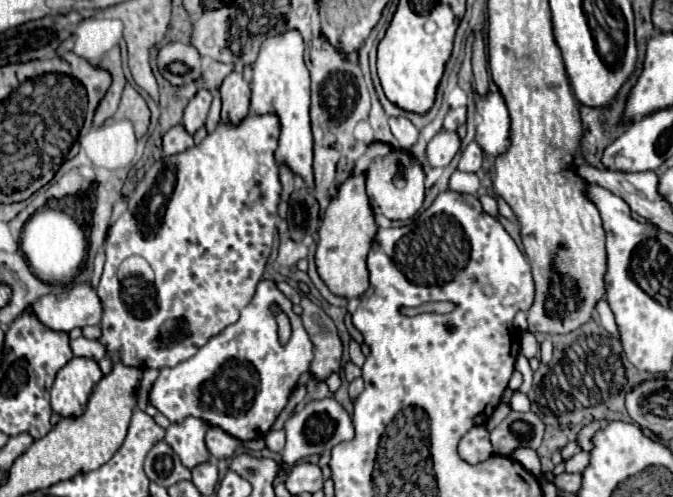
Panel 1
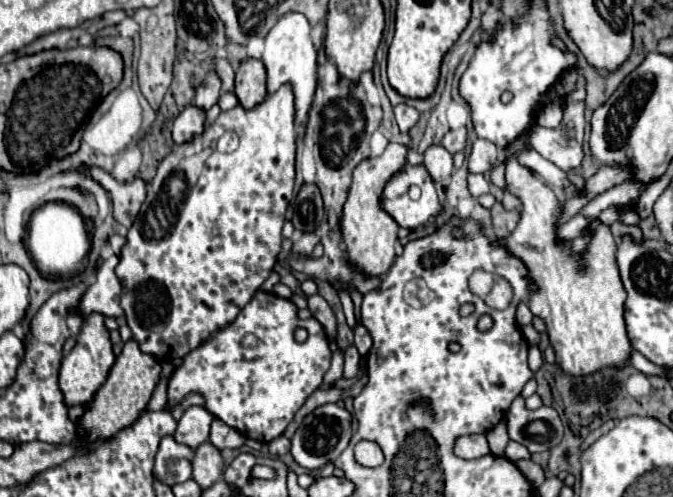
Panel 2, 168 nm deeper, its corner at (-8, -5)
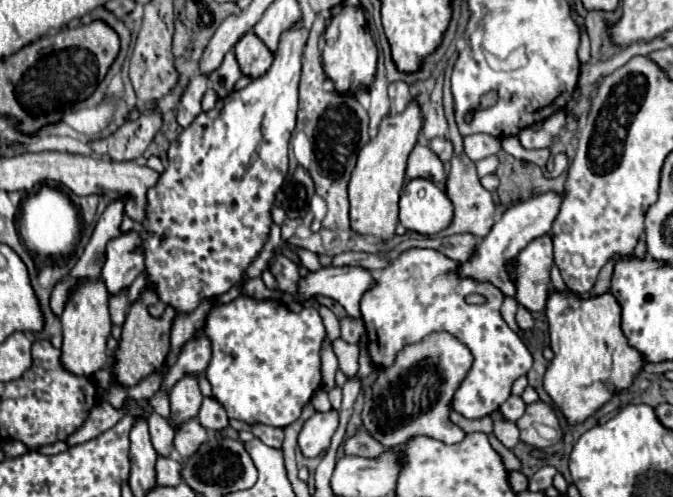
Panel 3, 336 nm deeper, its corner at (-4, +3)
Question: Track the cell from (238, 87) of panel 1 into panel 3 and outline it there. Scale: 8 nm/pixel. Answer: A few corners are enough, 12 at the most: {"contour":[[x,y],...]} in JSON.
{"contour":[[250,31],[236,45],[242,75],[256,79],[272,65],[266,45]]}

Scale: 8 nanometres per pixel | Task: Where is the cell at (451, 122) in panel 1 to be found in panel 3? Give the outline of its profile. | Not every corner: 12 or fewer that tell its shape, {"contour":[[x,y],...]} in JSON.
{"contour":[[446,137],[430,139],[430,147],[442,161],[454,153]]}

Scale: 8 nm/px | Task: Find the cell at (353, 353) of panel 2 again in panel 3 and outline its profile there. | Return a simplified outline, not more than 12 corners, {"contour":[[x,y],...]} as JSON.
{"contour":[[350,317],[340,321],[342,339],[358,343],[364,323]]}

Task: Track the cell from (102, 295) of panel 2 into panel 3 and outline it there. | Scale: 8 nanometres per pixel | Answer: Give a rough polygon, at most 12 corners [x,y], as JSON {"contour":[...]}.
{"contour":[[142,235],[108,241],[100,281],[110,295],[128,289],[144,271],[134,251]]}

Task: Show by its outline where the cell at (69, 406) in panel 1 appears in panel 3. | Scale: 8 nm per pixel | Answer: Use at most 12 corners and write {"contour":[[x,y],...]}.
{"contour":[[82,281],[60,317],[62,365],[108,365],[112,321],[102,281]]}

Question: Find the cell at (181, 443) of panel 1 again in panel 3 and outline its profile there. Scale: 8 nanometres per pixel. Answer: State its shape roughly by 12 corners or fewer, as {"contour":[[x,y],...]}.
{"contour":[[194,375],[170,389],[170,423],[198,417],[204,397]]}

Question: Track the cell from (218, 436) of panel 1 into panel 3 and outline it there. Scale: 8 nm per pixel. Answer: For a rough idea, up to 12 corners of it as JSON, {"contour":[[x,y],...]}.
{"contour":[[212,397],[202,401],[198,421],[208,431],[228,427],[224,407]]}

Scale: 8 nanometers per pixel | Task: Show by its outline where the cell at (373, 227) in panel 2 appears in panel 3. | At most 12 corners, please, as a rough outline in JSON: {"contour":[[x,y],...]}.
{"contour":[[416,103],[384,117],[348,183],[350,227],[394,237]]}

